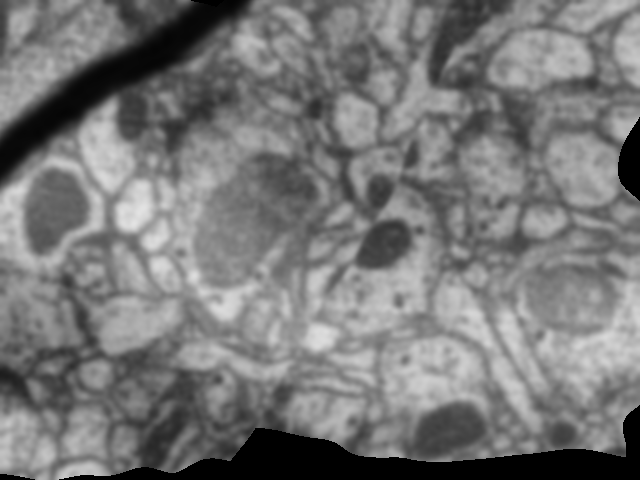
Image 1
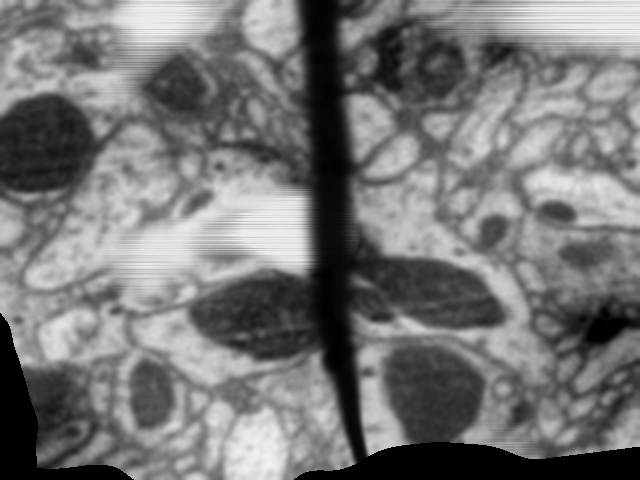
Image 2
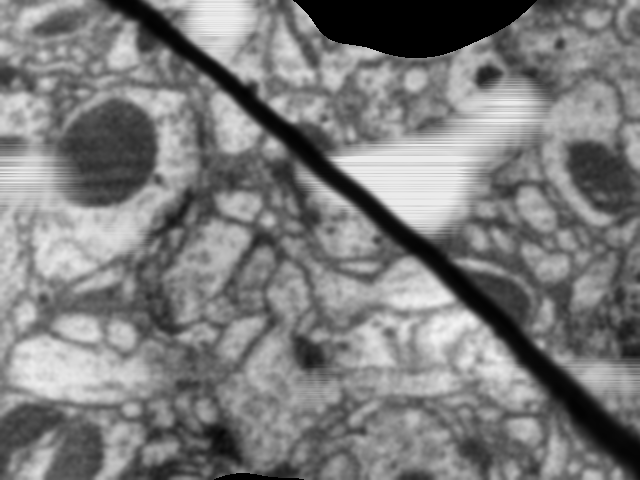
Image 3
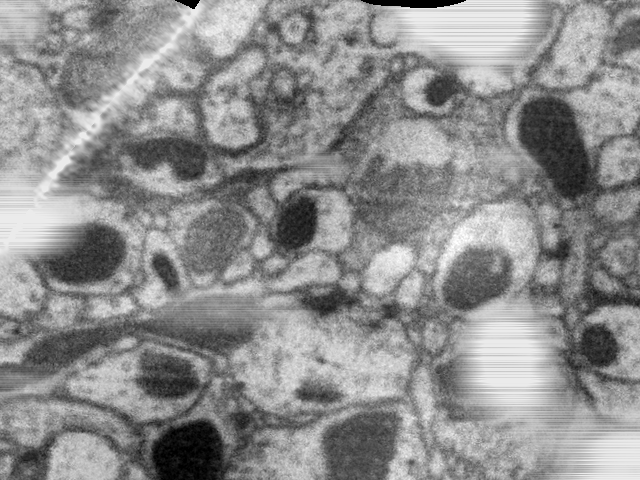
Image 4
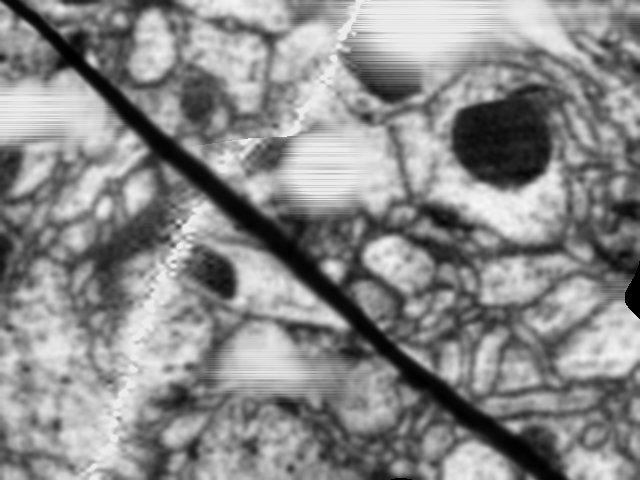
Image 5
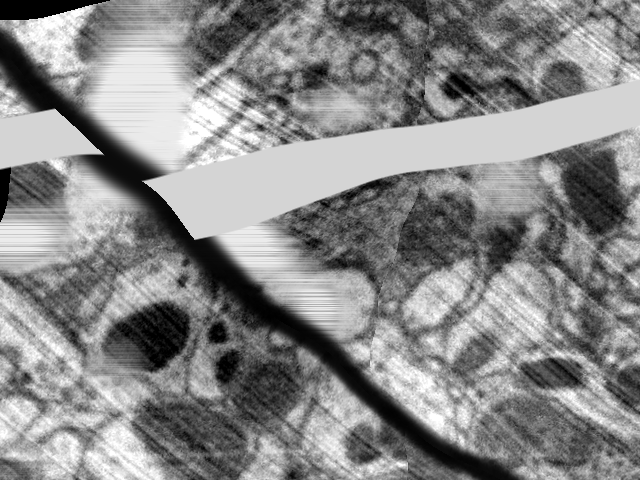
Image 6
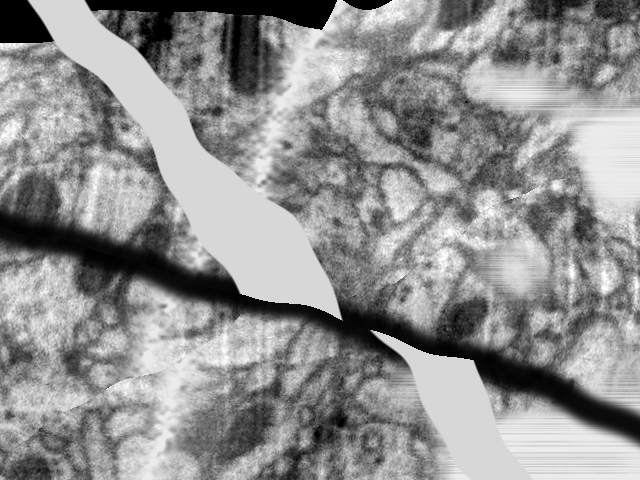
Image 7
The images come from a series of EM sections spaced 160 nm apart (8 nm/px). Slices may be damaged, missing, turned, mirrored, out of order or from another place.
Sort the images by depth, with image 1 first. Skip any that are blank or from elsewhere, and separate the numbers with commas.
1, 7, 5, 3, 2, 6, 4

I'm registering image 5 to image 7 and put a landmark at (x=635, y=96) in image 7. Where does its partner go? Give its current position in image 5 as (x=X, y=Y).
(x=10, y=52)

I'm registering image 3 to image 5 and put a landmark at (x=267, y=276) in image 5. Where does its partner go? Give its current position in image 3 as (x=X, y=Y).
(x=391, y=292)

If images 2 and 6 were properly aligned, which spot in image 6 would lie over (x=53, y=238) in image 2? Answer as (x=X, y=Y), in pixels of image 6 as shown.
(x=4, y=326)

